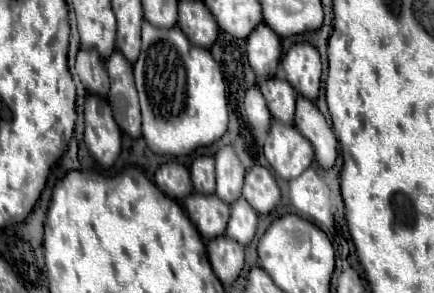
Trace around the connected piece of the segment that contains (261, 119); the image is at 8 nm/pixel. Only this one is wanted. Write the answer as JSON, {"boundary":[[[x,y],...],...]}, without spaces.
{"boundary":[[[251,86],[245,94],[245,116],[255,128],[269,128],[271,112],[265,104],[265,96],[261,96],[259,86]]]}

